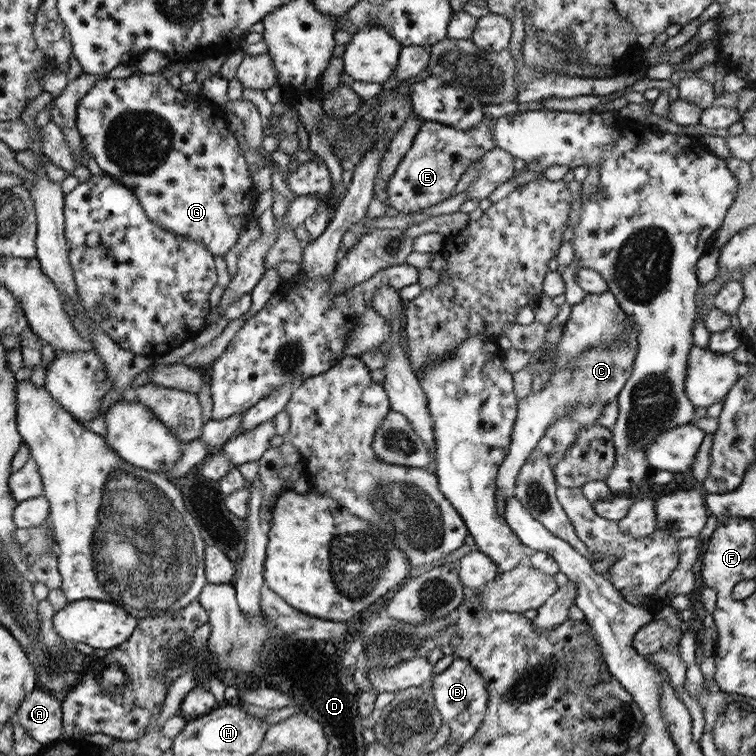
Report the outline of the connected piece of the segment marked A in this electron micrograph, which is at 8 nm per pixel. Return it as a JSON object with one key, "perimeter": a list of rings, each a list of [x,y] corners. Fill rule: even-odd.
{"perimeter":[[[37,687],[19,703],[12,719],[17,720],[17,724],[34,742],[46,745],[61,738],[63,731],[61,716],[61,697],[51,695]]]}

